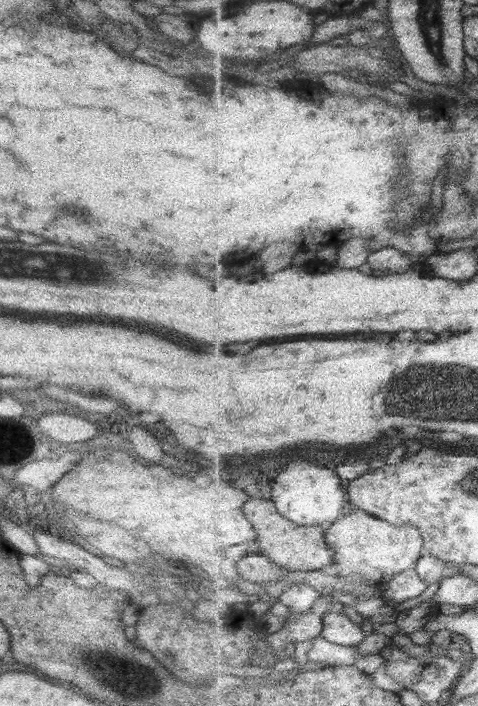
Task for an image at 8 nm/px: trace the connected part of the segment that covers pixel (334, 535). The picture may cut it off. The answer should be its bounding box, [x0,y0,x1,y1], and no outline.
[325,508,424,584]

